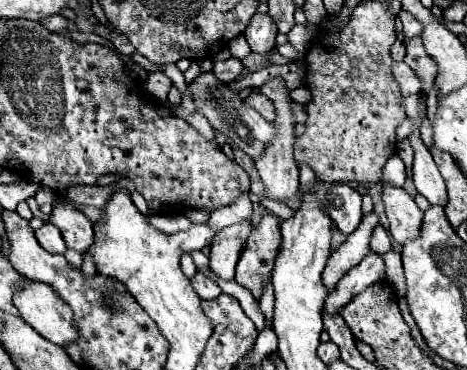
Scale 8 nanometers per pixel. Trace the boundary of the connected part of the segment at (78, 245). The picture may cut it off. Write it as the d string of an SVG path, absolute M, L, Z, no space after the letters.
M55 204L49 222L61 230L67 248L85 252L93 244L93 222L81 210L67 204Z

